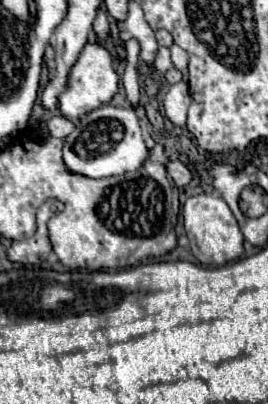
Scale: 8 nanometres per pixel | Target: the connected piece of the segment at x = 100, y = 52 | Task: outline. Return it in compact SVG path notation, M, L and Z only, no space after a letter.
M101 42L87 44L69 74L67 90L59 96L59 110L65 118L79 118L79 116L99 108L101 104L107 104L115 96L117 84L119 84L119 76L113 70L113 58L111 58L109 50Z

